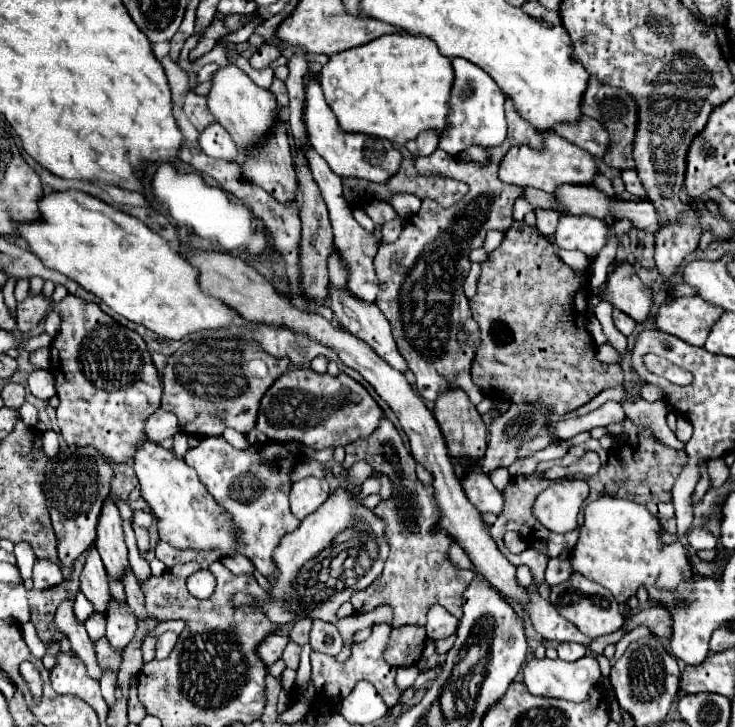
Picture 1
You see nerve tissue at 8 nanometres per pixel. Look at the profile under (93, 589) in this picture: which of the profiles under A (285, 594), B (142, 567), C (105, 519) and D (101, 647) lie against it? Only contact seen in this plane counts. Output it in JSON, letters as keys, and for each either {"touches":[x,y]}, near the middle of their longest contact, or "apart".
{"A":"apart","B":"apart","C":{"touches":[101,559]},"D":"apart"}

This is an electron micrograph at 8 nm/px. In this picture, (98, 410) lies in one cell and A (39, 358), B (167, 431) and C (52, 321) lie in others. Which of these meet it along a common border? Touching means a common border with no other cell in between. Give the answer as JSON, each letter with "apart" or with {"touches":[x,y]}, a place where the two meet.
{"A":{"touches":[49,357]},"B":{"touches":[145,421]},"C":{"touches":[60,319]}}

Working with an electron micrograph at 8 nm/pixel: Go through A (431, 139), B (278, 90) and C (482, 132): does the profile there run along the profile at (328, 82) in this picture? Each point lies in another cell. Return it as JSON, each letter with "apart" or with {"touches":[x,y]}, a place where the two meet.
{"A":{"touches":[420,134]},"B":"apart","C":{"touches":[449,97]}}

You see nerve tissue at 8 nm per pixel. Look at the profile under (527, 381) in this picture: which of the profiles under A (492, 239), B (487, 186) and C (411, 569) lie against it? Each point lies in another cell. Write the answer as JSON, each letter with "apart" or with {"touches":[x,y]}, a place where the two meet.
{"A":{"touches":[499,245]},"B":{"touches":[471,375]},"C":"apart"}

